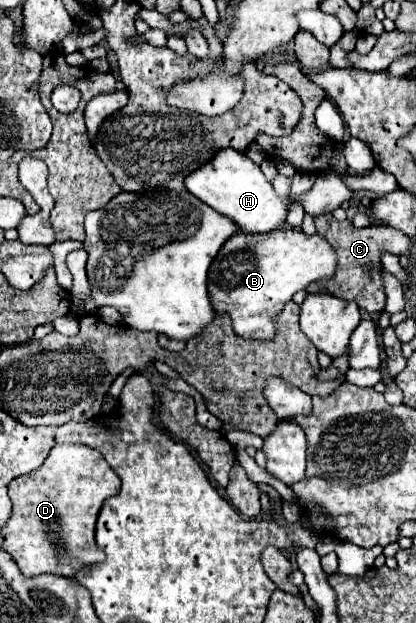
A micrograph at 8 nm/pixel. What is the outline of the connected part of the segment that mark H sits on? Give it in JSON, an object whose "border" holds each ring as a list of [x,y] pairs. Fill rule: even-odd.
{"border":[[[232,148],[222,150],[216,154],[216,158],[212,158],[212,162],[190,174],[186,178],[186,188],[198,200],[230,218],[240,232],[272,232],[286,224],[288,208],[284,198],[274,192],[272,184],[264,178],[258,164]]]}

